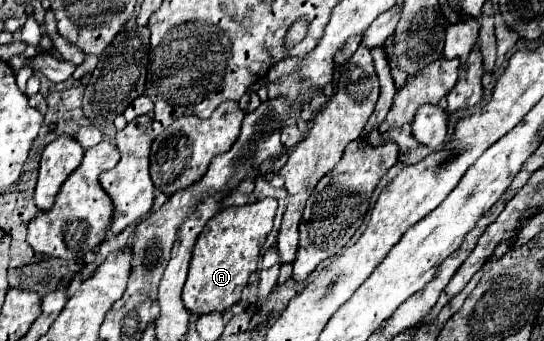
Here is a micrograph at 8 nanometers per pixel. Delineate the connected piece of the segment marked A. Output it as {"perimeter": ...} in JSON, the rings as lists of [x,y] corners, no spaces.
{"perimeter":[[[263,198],[245,206],[223,208],[205,224],[195,242],[187,282],[183,286],[183,302],[189,312],[223,312],[241,300],[249,276],[257,270],[261,246],[273,228],[275,210],[277,198]]]}

